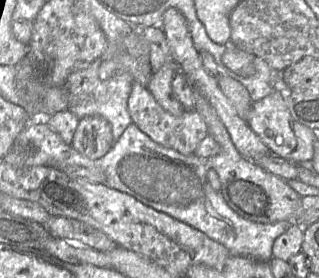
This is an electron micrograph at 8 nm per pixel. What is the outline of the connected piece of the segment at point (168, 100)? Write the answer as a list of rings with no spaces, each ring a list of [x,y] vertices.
[[[163,65],[158,71],[153,72],[146,88],[164,110],[174,116],[180,116],[185,109],[171,87],[176,70],[174,65]]]

